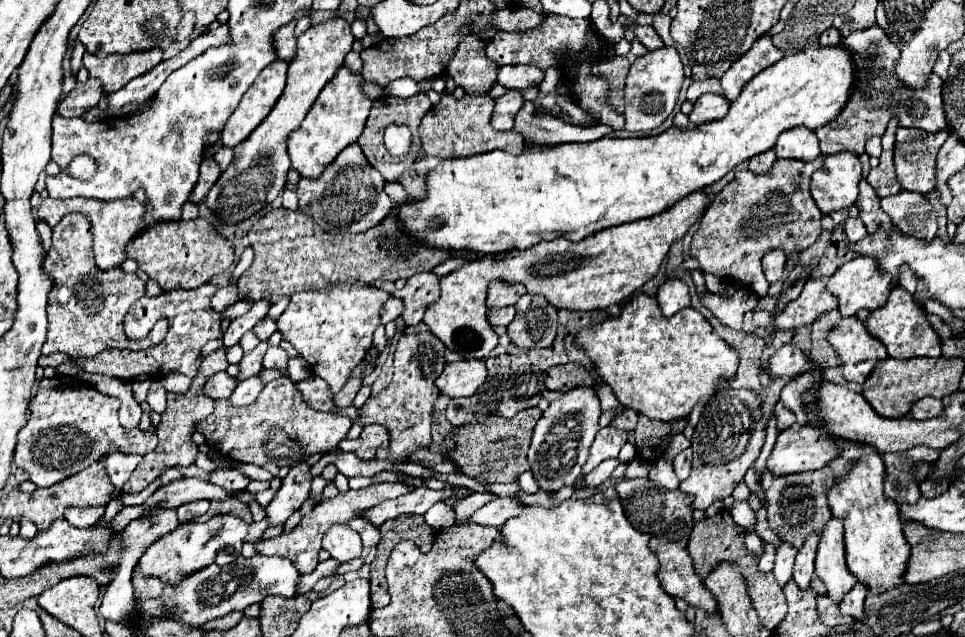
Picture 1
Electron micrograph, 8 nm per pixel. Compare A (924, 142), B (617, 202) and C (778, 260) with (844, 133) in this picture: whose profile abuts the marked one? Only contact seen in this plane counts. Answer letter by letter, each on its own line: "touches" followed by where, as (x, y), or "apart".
A: touches (924, 130)
B: touches (852, 88)
C: apart

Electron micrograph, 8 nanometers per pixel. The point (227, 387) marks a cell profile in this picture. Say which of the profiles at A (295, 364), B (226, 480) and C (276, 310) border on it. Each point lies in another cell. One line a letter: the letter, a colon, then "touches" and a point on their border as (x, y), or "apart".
A: apart
B: apart
C: apart

